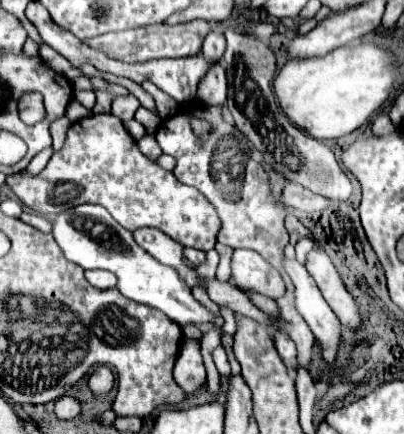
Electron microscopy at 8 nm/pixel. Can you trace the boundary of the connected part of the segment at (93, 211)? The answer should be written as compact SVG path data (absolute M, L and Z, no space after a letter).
M79 205L59 213L53 221L53 237L65 259L83 269L105 269L115 273L119 277L119 291L127 299L159 309L179 325L223 325L223 319L213 319L213 315L193 299L189 287L181 285L181 279L173 269L153 261L153 257L135 243L131 231L117 225L101 205Z

